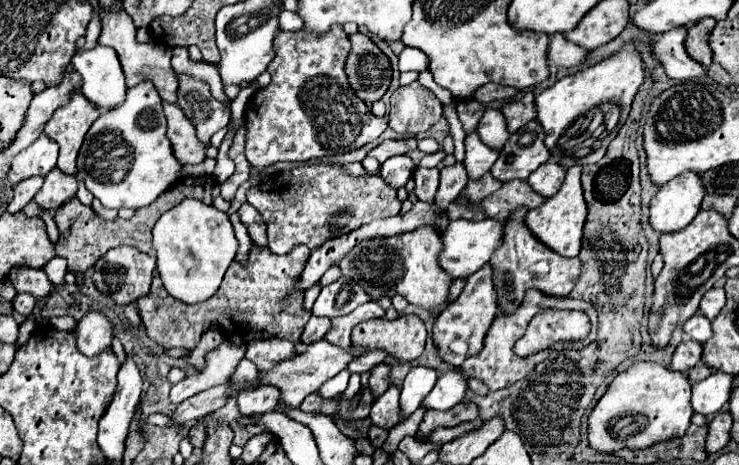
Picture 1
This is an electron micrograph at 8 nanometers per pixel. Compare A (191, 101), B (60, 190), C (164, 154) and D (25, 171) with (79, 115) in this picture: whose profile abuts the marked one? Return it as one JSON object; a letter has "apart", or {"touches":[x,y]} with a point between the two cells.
{"A":"apart","B":{"touches":[64,171]},"C":{"touches":[83,141]},"D":{"touches":[57,146]}}

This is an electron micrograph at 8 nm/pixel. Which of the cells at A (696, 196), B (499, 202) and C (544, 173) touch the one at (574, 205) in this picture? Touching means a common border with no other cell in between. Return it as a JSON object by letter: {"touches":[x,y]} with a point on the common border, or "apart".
{"A":"apart","B":{"touches":[538,206]},"C":{"touches":[560,186]}}

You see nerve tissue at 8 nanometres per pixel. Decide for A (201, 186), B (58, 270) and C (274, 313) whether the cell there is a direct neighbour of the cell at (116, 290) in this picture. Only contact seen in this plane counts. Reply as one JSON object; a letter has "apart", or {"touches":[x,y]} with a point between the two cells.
{"A":{"touches":[115,247]},"B":"apart","C":{"touches":[150,286]}}

